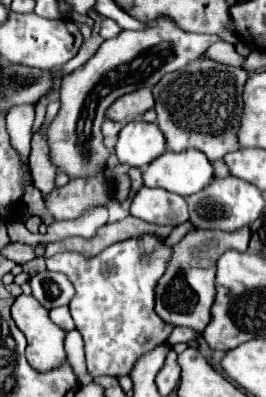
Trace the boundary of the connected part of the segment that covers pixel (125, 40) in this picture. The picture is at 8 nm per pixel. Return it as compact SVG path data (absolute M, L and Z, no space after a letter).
M157 17L145 23L141 31L121 31L117 37L101 43L97 53L77 71L67 75L59 89L61 109L49 125L49 147L53 163L71 179L87 177L99 171L109 157L103 145L101 125L105 111L119 97L143 87L153 87L165 73L183 69L189 61L197 59L203 51L219 41L215 35L197 35L183 31L171 17Z

